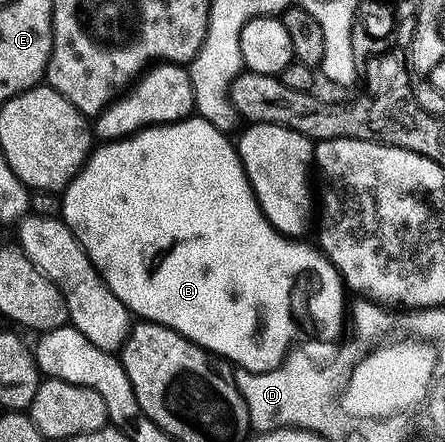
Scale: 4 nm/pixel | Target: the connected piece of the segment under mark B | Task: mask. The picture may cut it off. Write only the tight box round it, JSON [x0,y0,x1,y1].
[60,117,347,371]

